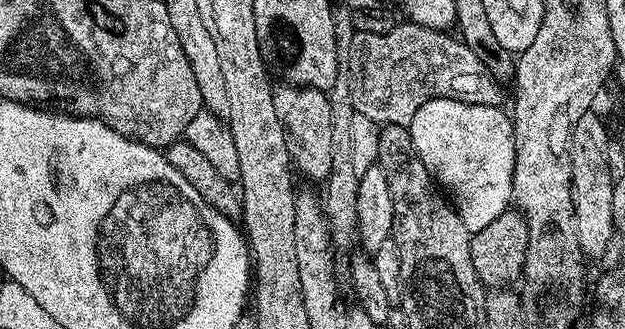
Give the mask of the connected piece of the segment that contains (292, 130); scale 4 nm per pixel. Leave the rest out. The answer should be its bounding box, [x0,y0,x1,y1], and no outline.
[273,85,332,180]

